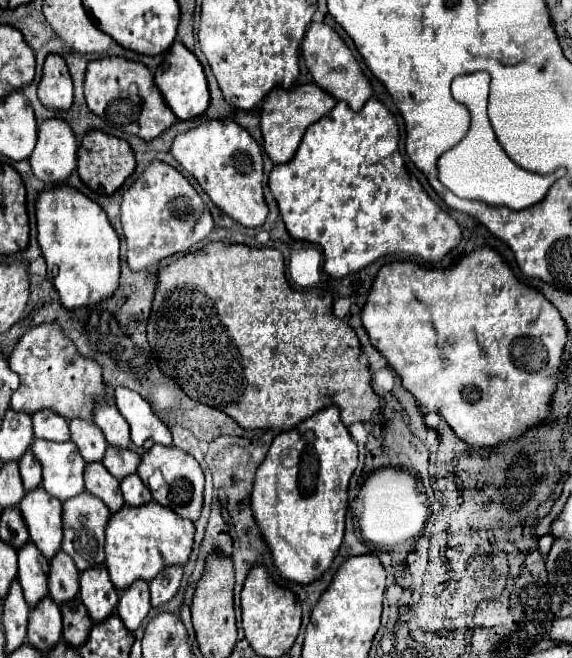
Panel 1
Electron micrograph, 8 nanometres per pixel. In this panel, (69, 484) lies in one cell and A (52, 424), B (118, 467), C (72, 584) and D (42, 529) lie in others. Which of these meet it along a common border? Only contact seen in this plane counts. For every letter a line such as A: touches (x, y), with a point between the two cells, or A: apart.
A: touches (51, 440)
B: apart
C: apart
D: touches (51, 494)

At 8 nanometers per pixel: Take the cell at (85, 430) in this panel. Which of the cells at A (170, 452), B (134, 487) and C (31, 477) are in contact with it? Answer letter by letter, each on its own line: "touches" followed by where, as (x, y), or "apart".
A: apart
B: apart
C: apart

